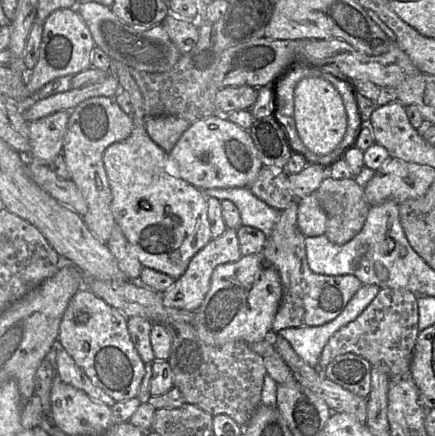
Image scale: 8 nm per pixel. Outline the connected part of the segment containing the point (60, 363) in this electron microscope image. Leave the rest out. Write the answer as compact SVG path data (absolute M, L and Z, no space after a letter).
M59 344L56 346L56 375L64 383L84 391L91 399L112 407L114 401L101 388L95 386Z

